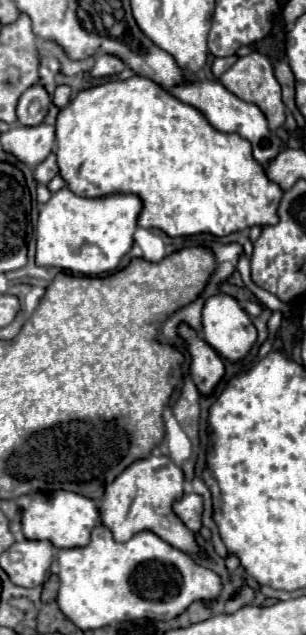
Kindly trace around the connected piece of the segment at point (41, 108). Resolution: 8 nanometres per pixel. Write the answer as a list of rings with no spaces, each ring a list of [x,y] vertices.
[[[41,84],[31,86],[29,90],[25,90],[19,98],[17,104],[17,120],[21,126],[37,126],[43,122],[43,118],[47,116],[49,110],[49,94],[45,92],[45,88]]]

